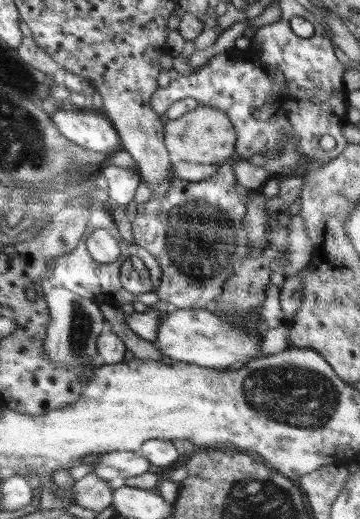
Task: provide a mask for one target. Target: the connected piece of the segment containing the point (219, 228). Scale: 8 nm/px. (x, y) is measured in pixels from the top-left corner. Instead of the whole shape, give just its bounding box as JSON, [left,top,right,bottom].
[132,163,251,309]

